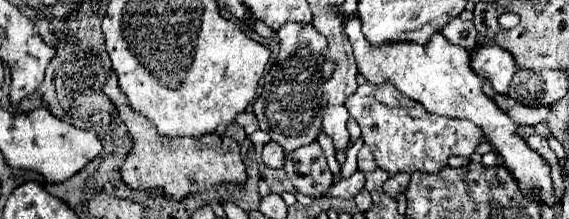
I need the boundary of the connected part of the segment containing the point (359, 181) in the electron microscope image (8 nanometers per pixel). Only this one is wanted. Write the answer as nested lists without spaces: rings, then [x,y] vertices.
[[[355,171],[349,179],[343,179],[343,181],[339,181],[337,185],[330,187],[325,196],[353,199],[363,187],[365,187],[365,175],[363,175],[361,171]]]

